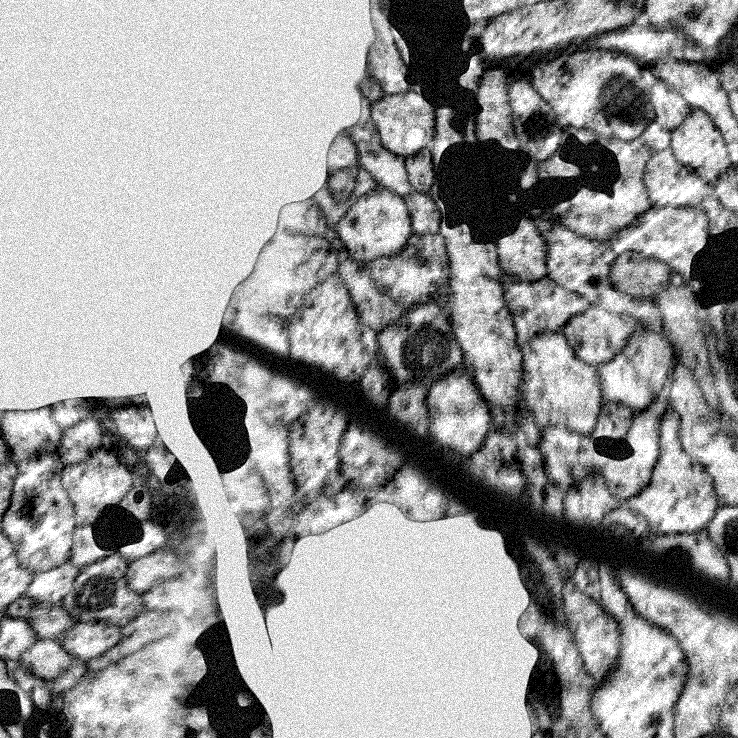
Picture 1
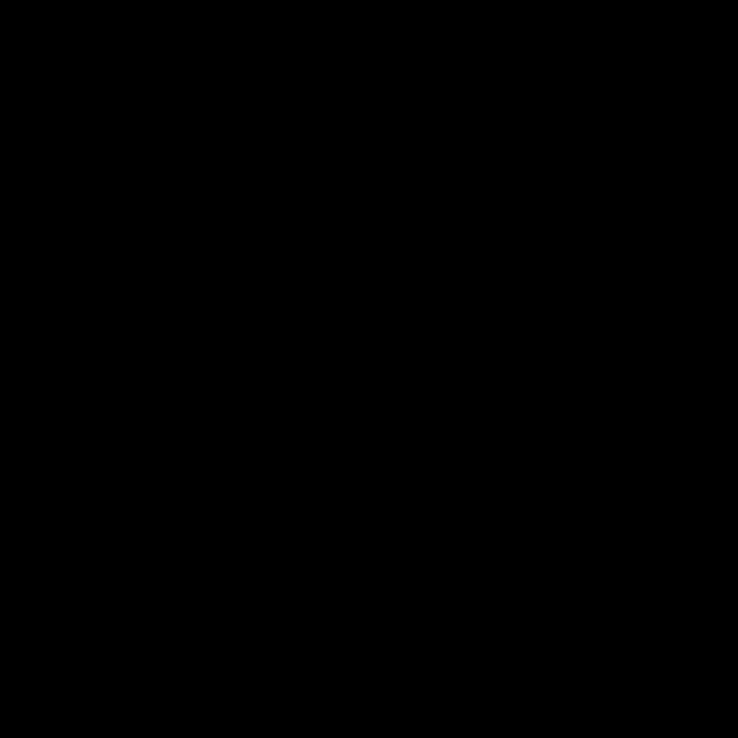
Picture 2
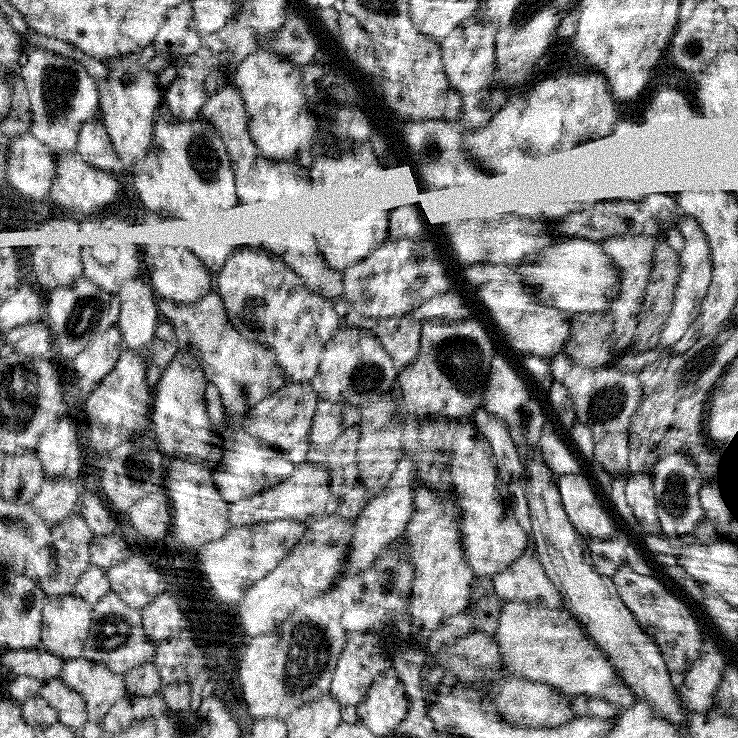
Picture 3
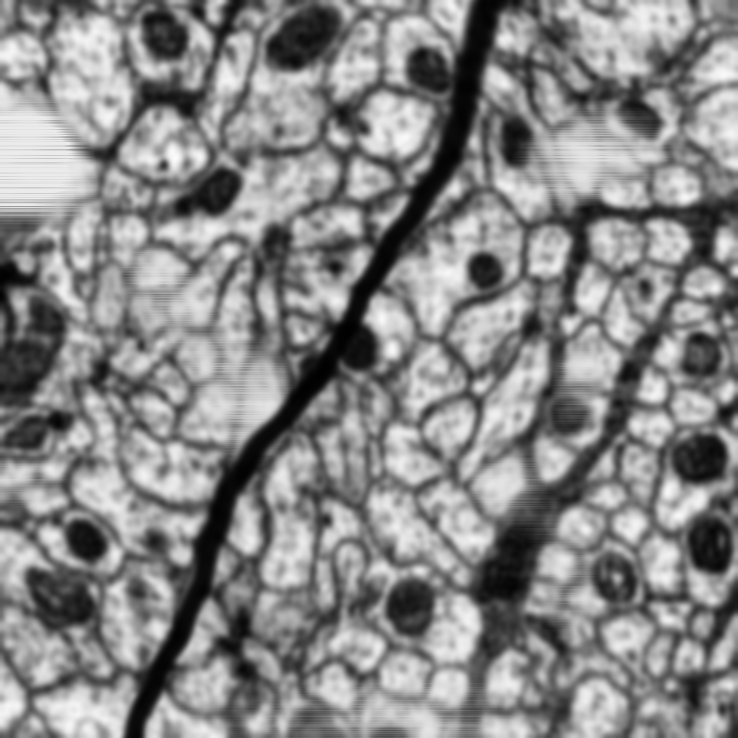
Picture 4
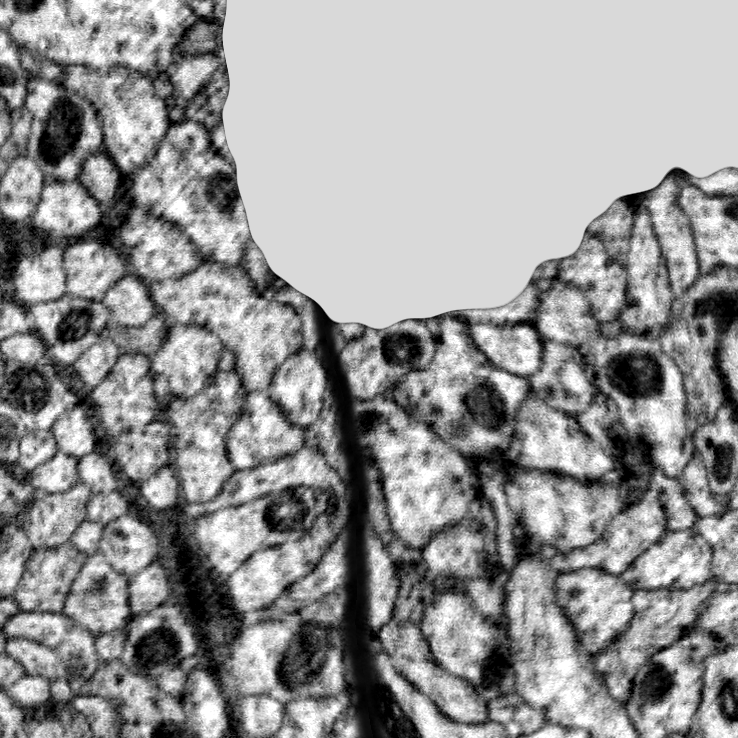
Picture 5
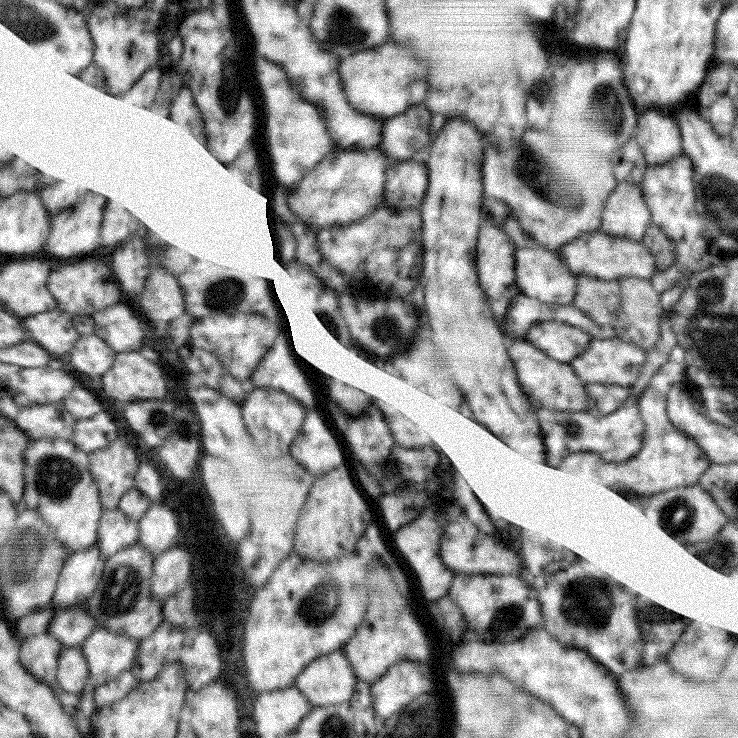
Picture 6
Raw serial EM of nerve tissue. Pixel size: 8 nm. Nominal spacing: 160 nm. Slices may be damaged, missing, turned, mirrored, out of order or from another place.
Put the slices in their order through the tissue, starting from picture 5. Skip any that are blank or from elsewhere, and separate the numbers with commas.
5, 3, 4, 6, 1

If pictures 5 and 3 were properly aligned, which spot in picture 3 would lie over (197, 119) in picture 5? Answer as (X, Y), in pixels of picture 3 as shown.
(174, 89)

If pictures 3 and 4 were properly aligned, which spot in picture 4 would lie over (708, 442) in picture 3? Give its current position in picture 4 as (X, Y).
(5, 388)

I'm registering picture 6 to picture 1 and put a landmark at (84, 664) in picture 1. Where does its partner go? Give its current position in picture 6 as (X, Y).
(123, 674)

